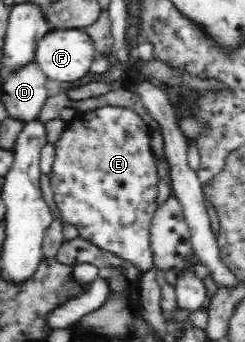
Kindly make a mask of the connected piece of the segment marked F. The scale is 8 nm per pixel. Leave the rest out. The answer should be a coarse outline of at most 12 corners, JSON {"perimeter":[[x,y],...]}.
{"perimeter":[[84,29],[48,31],[35,62],[47,79],[87,75],[97,56]]}

